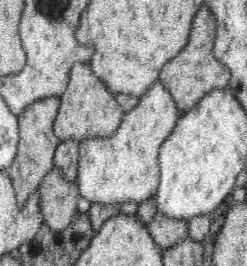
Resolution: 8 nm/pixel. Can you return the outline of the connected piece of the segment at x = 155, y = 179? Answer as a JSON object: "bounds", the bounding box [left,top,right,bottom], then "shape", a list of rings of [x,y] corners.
{"bounds":[77,78,180,205],"shape":[[[158,78],[138,98],[138,103],[122,115],[121,125],[106,136],[86,138],[79,143],[77,184],[79,196],[90,203],[122,205],[134,201],[143,203],[157,193],[160,182],[158,151],[161,143],[173,131],[180,118],[176,101]]]}

